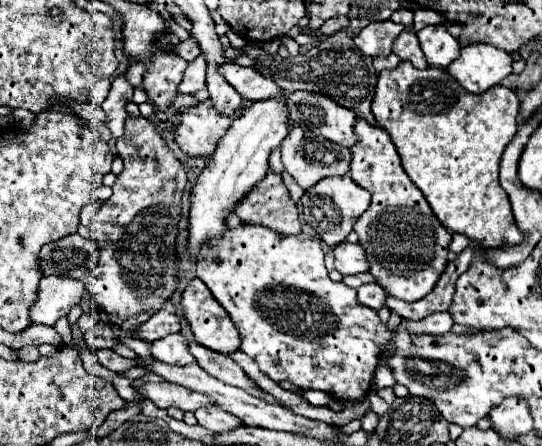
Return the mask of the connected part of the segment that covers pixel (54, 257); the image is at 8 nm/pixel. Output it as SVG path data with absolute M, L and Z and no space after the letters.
M70 234L58 242L50 242L40 250L40 266L44 274L84 278L94 270L100 256L100 246L80 234Z

